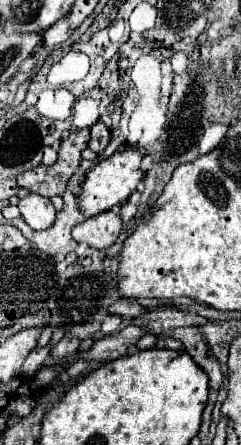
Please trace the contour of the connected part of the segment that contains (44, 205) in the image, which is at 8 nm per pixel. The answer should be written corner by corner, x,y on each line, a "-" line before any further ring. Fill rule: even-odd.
28,194
18,202
24,222
34,230
48,230
54,224
56,210
52,202
40,194

